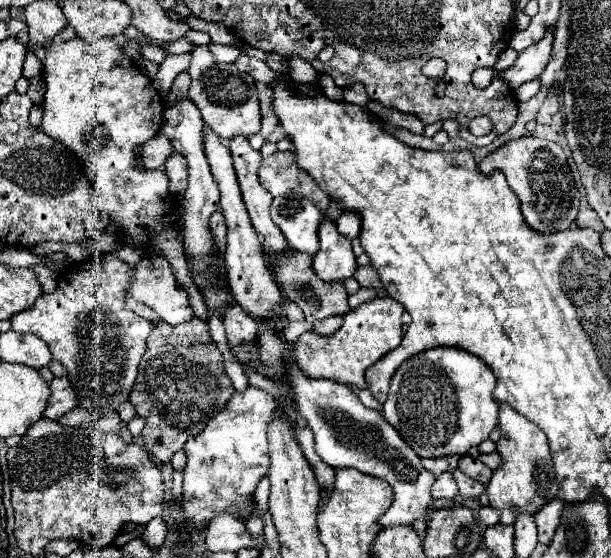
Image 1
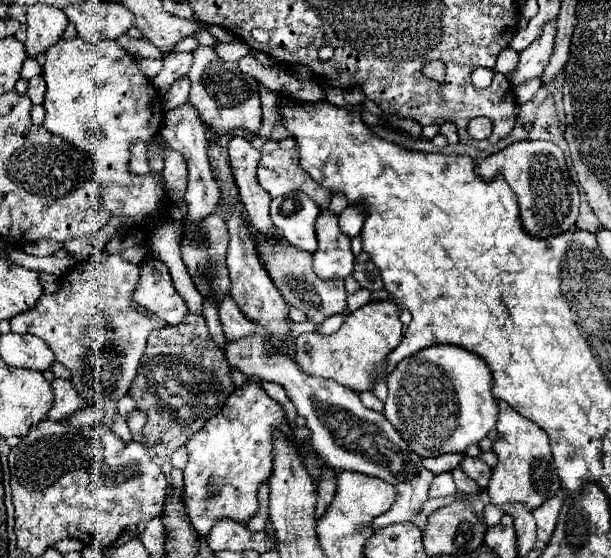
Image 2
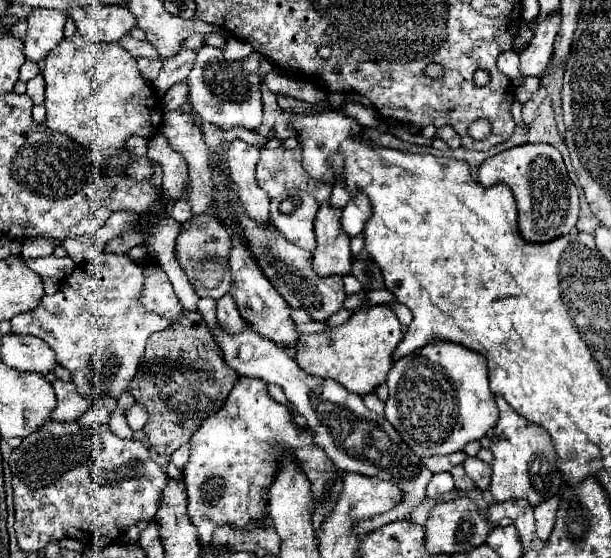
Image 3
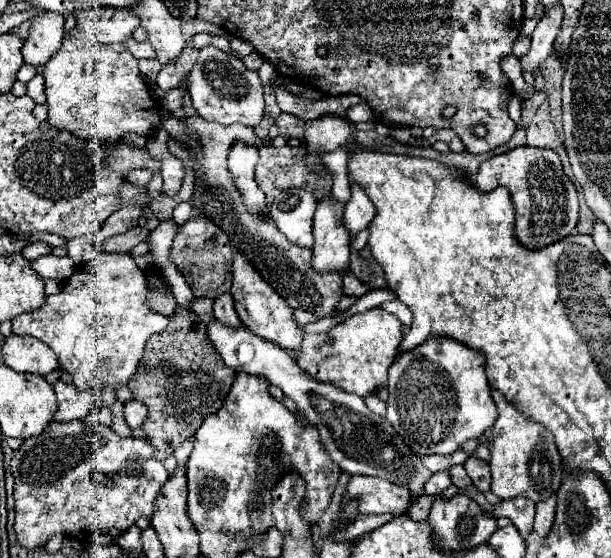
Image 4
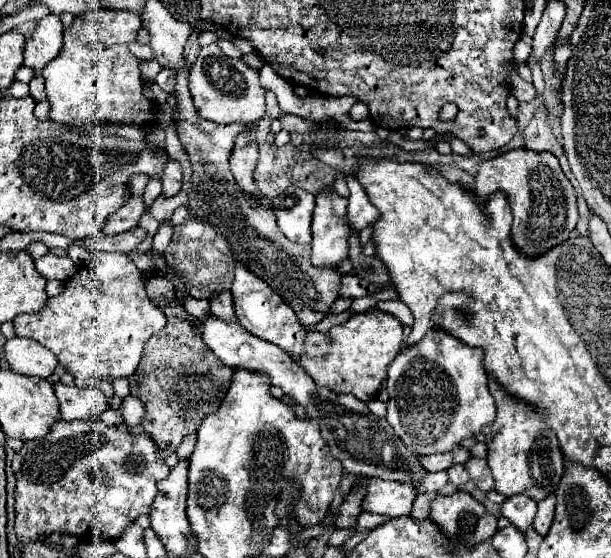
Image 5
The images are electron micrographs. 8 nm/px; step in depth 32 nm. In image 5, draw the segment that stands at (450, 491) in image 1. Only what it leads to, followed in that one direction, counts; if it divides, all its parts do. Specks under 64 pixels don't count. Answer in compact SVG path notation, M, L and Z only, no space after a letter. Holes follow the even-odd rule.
M428 472L422 478L422 490L426 490L426 492L438 492L446 482L448 482L446 472Z

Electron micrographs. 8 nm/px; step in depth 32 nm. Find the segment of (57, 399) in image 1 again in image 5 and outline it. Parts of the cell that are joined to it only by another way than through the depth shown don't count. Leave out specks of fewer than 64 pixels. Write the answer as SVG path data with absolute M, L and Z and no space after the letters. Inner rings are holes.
M56 382L54 392L60 400L60 420L90 420L110 408L110 400L98 386L78 388Z

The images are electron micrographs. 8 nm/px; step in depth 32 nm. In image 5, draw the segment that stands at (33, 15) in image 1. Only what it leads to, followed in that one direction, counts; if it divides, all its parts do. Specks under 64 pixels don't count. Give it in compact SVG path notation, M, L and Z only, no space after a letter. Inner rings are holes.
M50 14L42 18L32 34L32 38L26 42L24 48L24 66L28 66L34 72L42 72L44 66L58 56L62 48L62 22L56 14Z

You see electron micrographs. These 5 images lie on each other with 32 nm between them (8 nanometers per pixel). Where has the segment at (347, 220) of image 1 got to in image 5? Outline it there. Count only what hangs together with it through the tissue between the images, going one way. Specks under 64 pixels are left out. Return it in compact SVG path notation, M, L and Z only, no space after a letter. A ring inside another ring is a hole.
M354 174L348 176L348 188L350 188L350 206L348 206L348 220L350 226L354 226L356 230L366 228L368 224L374 224L380 218L378 208L368 200L364 188L360 186L360 182L356 180Z

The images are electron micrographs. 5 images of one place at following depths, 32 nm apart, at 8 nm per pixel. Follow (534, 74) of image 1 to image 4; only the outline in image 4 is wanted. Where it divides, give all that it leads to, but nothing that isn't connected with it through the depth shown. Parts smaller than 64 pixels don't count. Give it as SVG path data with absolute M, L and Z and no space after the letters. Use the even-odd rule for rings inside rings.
M556 4L552 8L548 8L542 16L542 20L538 22L534 34L532 34L532 48L530 52L520 60L522 66L534 74L534 70L542 68L552 46L554 46L554 40L556 40L556 34L560 30L560 24L562 24L562 18L564 18L564 8L562 4Z

